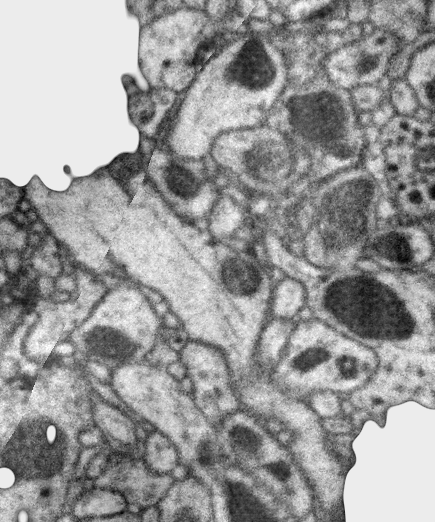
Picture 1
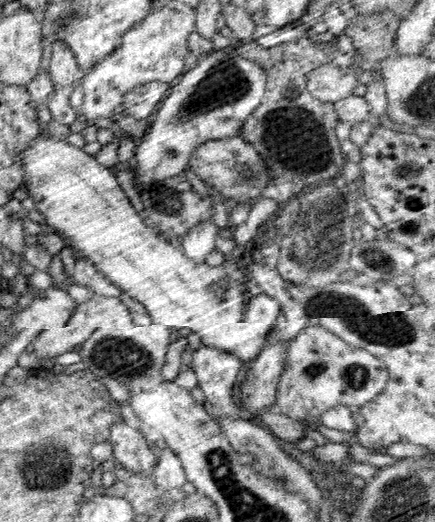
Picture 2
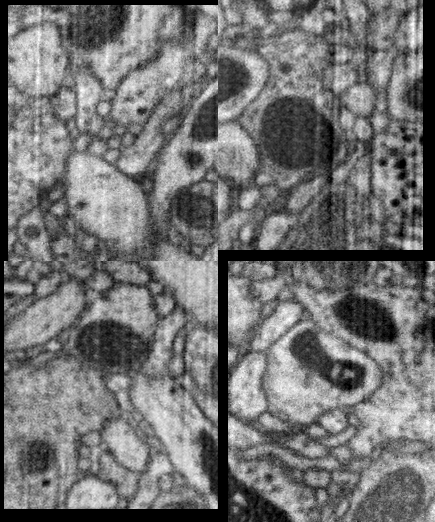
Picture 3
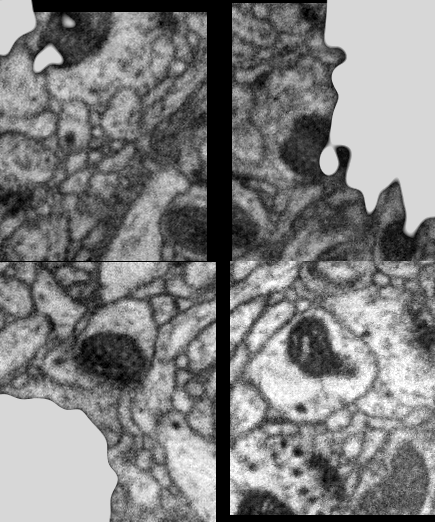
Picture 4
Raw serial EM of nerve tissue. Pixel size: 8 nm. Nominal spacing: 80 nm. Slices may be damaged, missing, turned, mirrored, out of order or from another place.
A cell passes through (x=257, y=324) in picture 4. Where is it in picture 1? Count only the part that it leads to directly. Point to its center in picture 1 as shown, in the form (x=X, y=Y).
(x=289, y=298)

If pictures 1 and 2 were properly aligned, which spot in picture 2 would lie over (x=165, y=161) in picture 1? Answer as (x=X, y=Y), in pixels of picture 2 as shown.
(x=141, y=172)

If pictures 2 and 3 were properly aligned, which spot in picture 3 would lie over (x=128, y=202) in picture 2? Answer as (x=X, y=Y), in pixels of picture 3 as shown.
(x=152, y=207)

